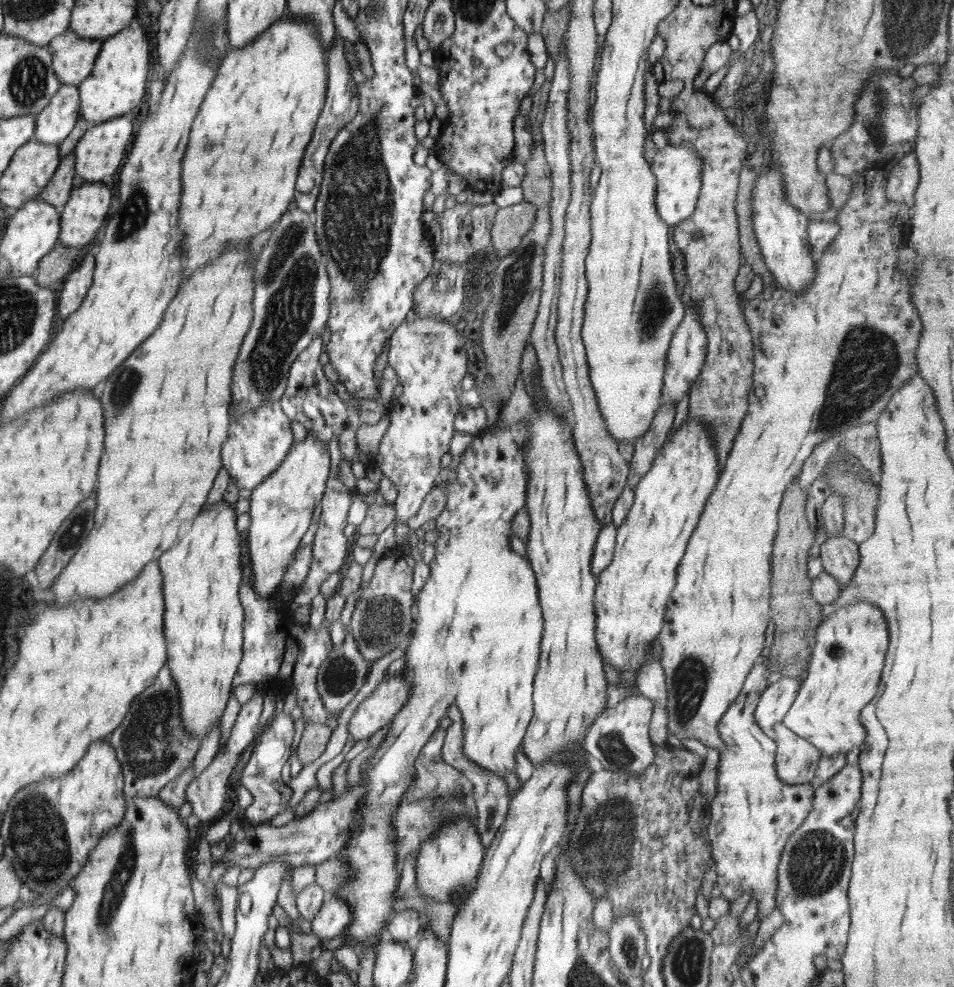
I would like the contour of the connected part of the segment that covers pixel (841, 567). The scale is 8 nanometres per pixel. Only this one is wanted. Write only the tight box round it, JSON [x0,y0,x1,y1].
[819,533,859,590]

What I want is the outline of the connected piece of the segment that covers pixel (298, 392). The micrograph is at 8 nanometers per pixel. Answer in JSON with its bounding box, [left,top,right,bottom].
[279,333,387,445]

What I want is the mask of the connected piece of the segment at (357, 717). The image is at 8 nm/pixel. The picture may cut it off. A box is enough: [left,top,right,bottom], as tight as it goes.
[348,673,411,739]

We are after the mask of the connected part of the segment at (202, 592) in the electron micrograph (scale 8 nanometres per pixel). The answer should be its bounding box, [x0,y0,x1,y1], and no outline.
[157,499,245,742]

